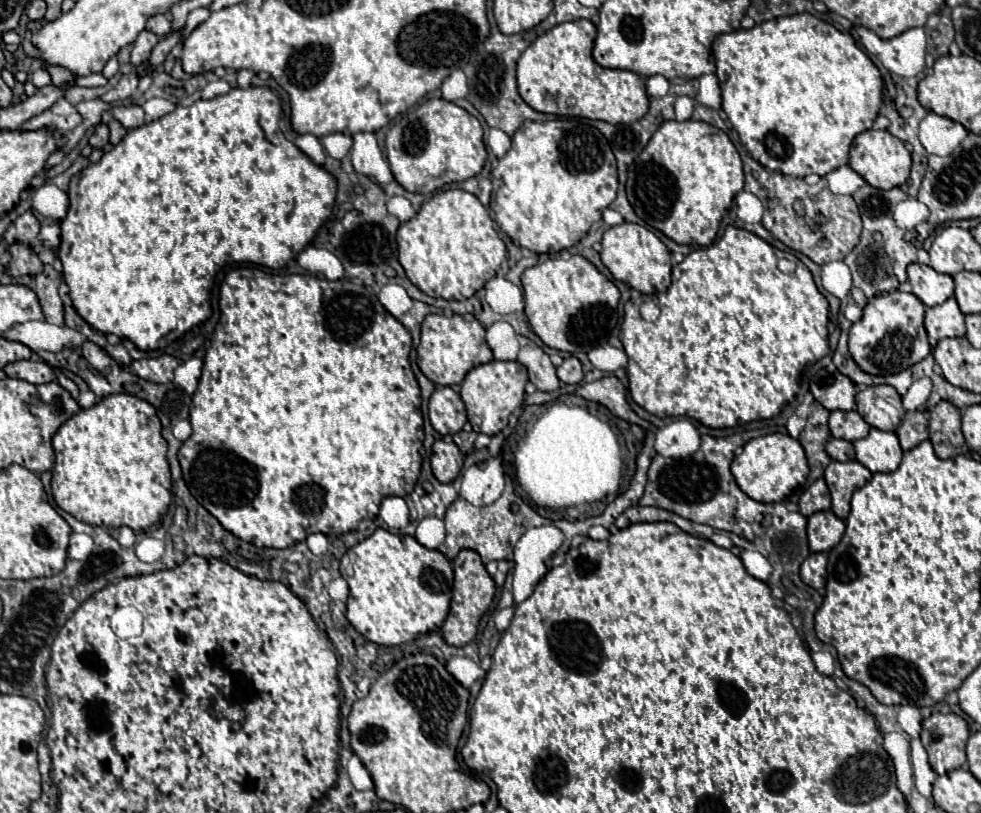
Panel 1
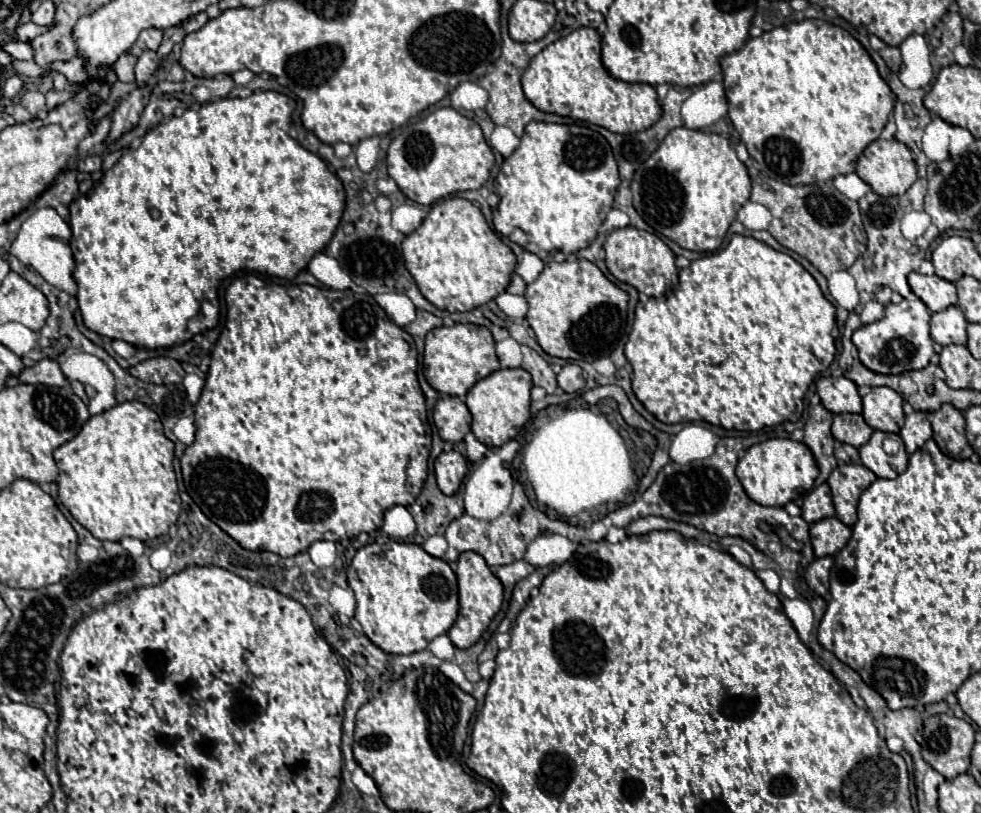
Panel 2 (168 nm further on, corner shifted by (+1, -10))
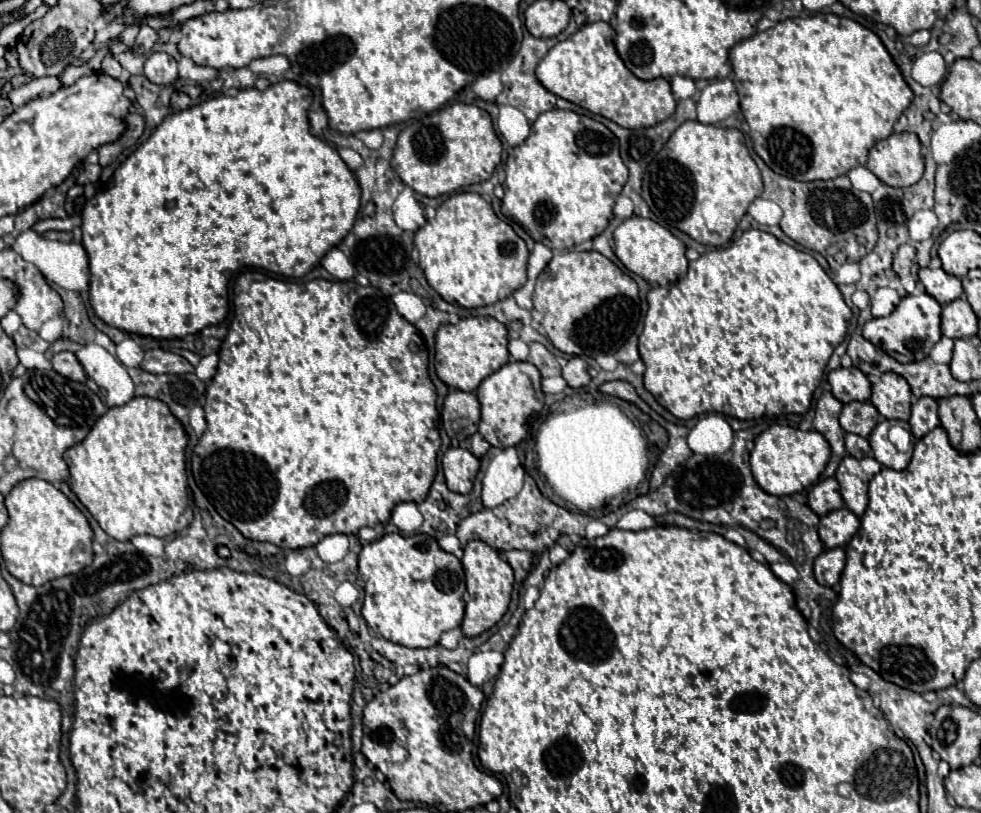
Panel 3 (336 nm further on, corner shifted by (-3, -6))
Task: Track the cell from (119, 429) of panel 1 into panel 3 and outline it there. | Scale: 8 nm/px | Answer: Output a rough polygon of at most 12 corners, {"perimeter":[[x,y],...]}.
{"perimeter":[[167,404],[109,408],[65,452],[115,540],[193,520],[189,436]]}

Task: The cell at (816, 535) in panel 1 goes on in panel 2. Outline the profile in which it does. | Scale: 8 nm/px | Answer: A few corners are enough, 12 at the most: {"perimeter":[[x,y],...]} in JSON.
{"perimeter":[[835,516],[811,524],[817,558],[837,554],[851,528]]}

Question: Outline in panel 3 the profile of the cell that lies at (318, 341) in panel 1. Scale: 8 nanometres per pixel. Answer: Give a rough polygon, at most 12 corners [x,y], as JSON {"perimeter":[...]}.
{"perimeter":[[239,274],[195,482],[315,546],[423,502],[429,352],[355,280]]}

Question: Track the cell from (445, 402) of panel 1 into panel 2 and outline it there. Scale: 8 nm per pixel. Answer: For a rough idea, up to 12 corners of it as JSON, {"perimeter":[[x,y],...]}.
{"perimeter":[[441,396],[433,422],[441,440],[461,442],[471,414],[457,396]]}

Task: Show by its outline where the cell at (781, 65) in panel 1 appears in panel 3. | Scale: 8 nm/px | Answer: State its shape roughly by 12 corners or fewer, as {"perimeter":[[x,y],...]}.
{"perimeter":[[777,22],[729,58],[753,150],[829,180],[913,100],[873,30]]}

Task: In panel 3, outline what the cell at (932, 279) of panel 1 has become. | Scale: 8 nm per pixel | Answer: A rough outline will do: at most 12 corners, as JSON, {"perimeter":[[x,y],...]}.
{"perimeter":[[919,270],[919,280],[939,304],[963,296],[957,276]]}

